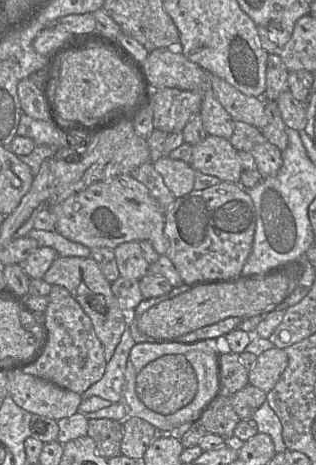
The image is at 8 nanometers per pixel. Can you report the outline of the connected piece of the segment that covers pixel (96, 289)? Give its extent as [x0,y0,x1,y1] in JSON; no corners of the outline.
[43,256,126,364]

